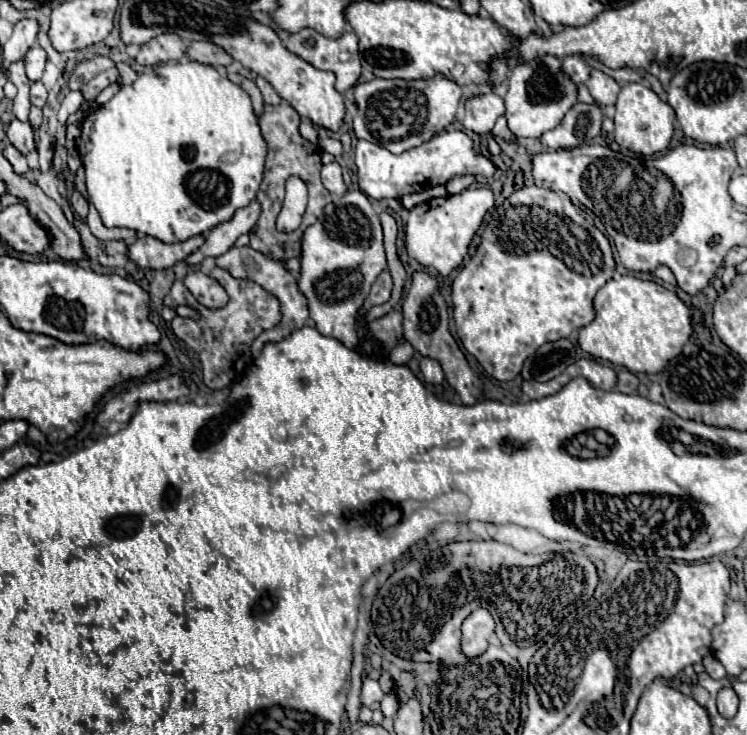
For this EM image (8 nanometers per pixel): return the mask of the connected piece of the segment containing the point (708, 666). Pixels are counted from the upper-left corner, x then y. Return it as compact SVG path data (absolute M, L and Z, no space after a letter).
M713 655L703 657L703 667L705 667L705 671L707 671L713 679L723 679L723 677L725 677L725 669L723 669L723 665L721 665Z

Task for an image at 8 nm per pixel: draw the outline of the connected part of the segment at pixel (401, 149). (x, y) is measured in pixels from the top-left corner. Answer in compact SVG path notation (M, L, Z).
M437 73L431 79L403 81L403 79L373 79L355 85L357 115L353 119L353 131L357 139L381 145L387 151L401 155L413 147L427 143L433 135L447 129L453 123L461 105L463 87L445 75Z

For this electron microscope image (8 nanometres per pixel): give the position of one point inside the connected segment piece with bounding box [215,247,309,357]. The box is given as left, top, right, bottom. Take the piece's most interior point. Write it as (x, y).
(245, 263)

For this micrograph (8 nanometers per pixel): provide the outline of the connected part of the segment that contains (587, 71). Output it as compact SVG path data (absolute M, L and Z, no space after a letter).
M581 55L563 57L563 69L565 69L567 75L571 75L571 79L575 79L577 83L587 83L587 79L589 79L589 75L591 75L591 67L589 67L589 63L587 63Z

